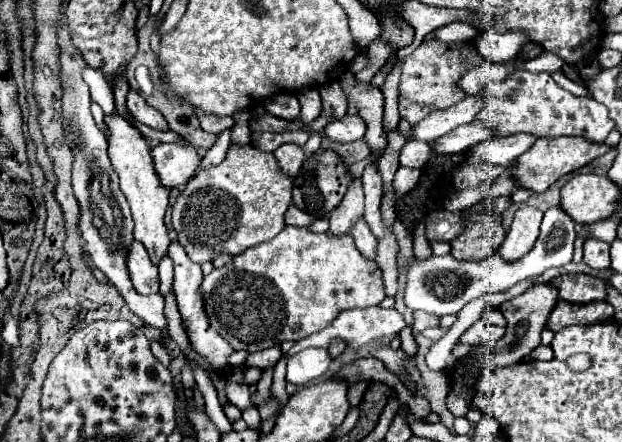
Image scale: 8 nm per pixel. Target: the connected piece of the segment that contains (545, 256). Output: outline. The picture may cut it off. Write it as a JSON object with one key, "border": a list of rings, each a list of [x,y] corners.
{"border":[[[552,207],[544,213],[544,221],[540,227],[540,235],[530,253],[516,261],[506,261],[496,253],[486,257],[484,261],[458,261],[450,253],[444,257],[430,255],[428,259],[412,257],[406,263],[406,289],[404,289],[404,303],[410,309],[422,309],[432,315],[448,315],[458,313],[466,303],[486,295],[486,293],[502,293],[516,283],[538,277],[552,267],[562,267],[572,261],[574,251],[574,223],[560,207]]]}

